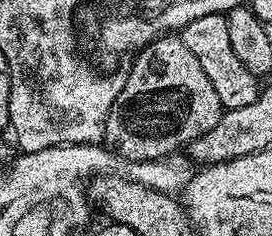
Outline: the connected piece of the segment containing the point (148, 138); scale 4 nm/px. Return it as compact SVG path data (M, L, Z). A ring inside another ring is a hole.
M162 34L134 56L119 94L111 102L104 143L125 162L164 160L172 157L176 148L184 149L195 138L207 134L221 120L219 94L215 94L211 78L207 78L199 58L187 50L180 35Z

